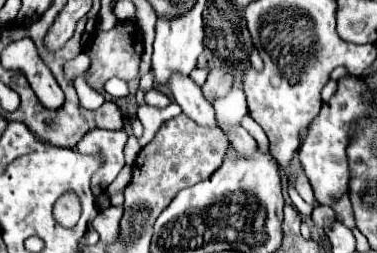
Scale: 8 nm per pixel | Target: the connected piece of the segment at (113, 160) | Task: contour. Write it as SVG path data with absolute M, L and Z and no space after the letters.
M95 128L95 130L89 130L77 144L77 150L83 154L101 152L101 156L105 156L105 164L91 178L91 190L95 196L103 194L107 186L117 178L121 168L125 166L125 160L123 160L125 142L127 142L127 134L123 130L111 132L111 130Z

